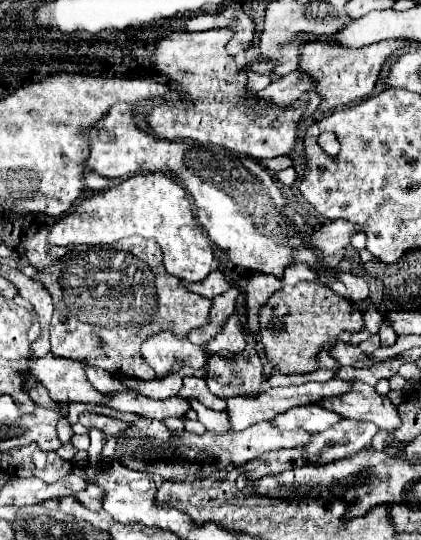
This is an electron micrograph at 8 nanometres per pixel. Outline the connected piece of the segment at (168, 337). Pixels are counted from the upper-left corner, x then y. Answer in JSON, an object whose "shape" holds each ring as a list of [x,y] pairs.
{"shape":[[[161,331],[149,337],[141,345],[141,351],[147,365],[151,365],[151,369],[157,373],[157,379],[165,379],[173,371],[175,363],[185,363],[191,369],[201,369],[205,367],[207,359],[205,347],[193,345],[187,339],[181,341],[169,331]]]}

